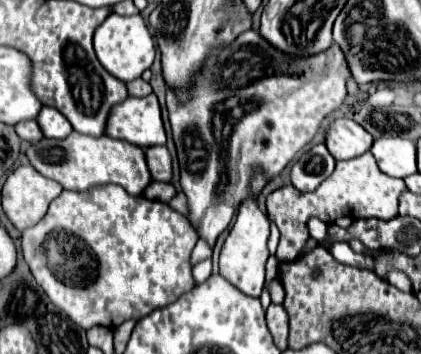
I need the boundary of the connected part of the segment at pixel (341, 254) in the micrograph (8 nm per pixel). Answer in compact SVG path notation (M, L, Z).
M328 242L328 251L338 261L348 263L348 265L356 265L356 267L364 267L364 269L374 269L374 259L370 255L362 255L356 253L346 242Z

